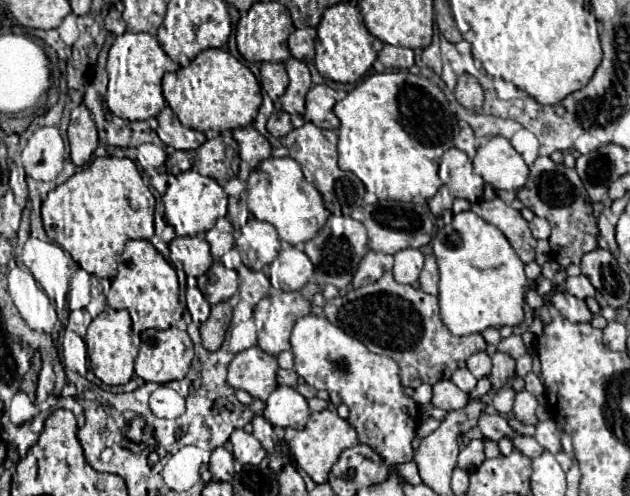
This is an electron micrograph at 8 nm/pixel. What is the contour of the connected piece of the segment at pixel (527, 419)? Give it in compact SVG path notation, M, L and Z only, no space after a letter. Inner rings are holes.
M520 391L516 393L516 401L514 401L514 411L512 415L518 419L518 421L524 421L524 423L536 423L536 407L538 407L538 401L532 393L528 391Z

